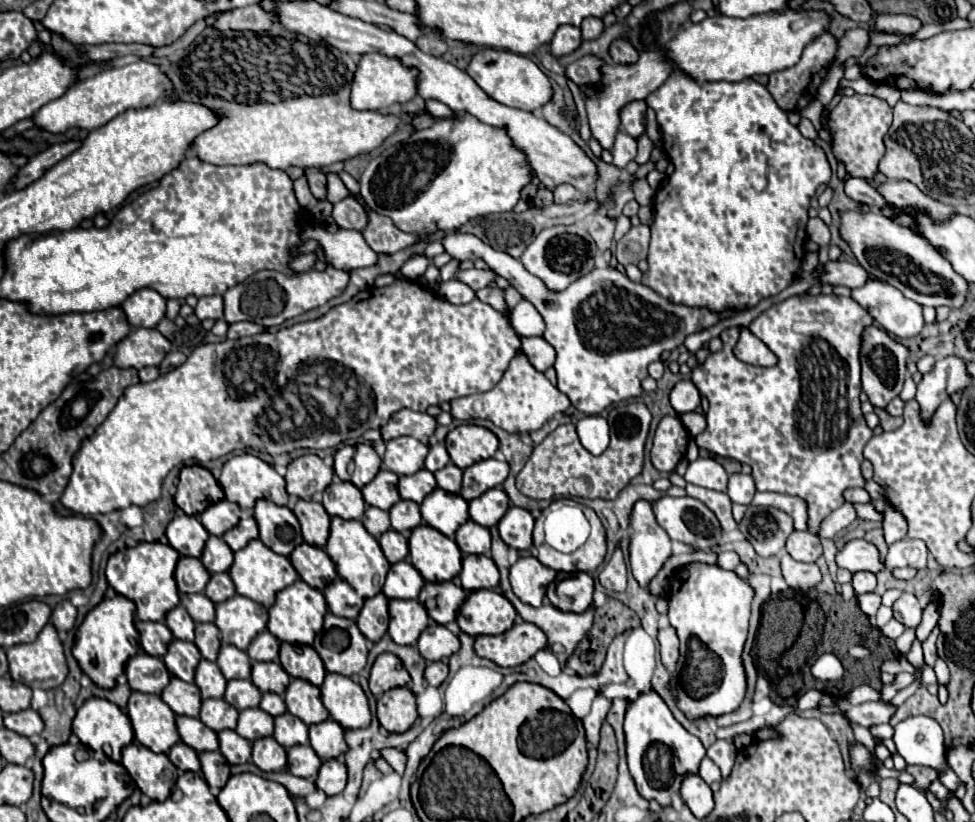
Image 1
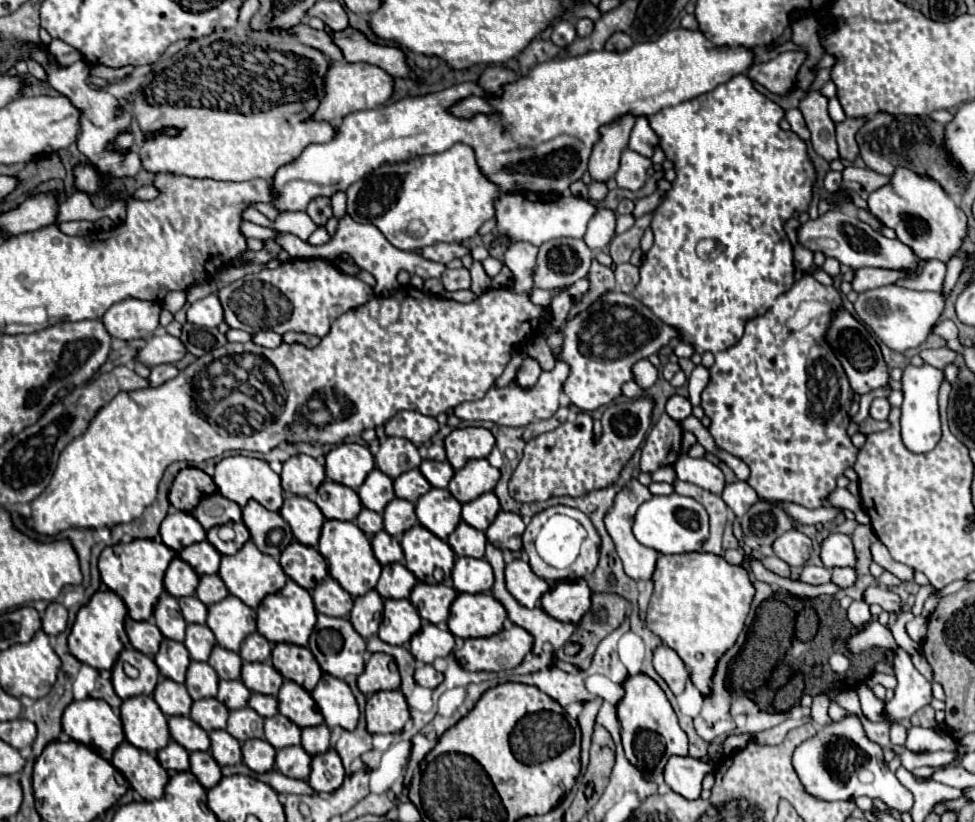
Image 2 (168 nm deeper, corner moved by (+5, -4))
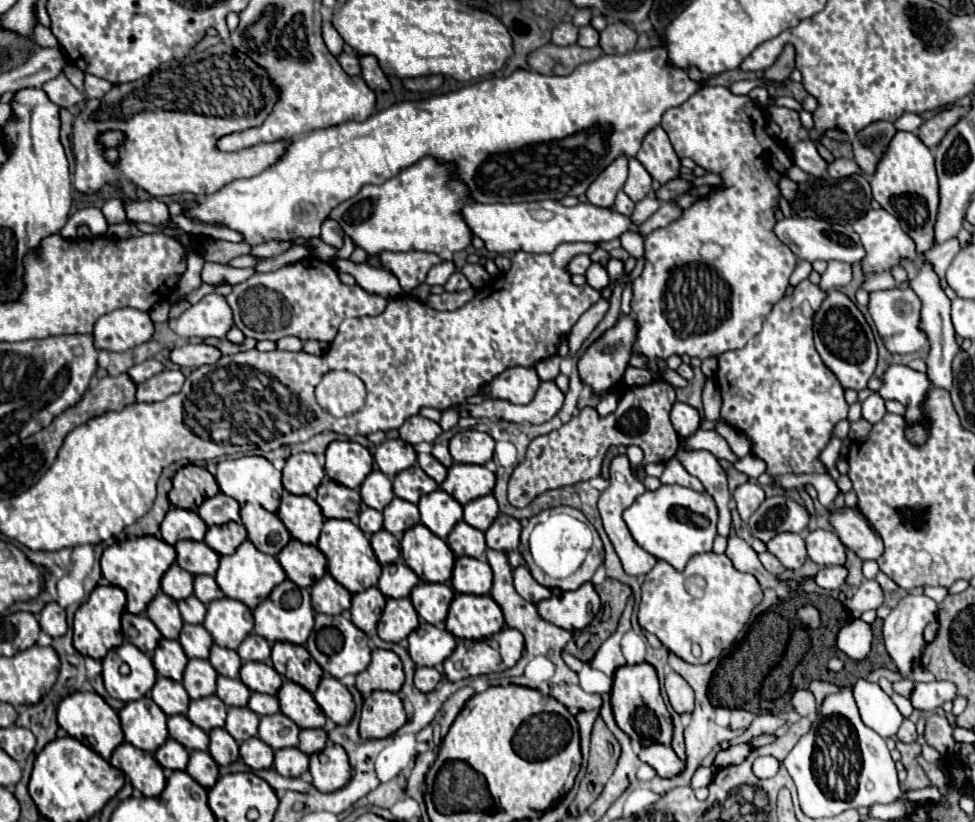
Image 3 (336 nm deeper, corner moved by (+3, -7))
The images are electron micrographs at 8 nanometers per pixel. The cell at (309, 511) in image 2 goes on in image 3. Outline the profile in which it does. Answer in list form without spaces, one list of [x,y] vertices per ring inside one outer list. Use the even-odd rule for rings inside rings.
[[[284,493],[276,515],[282,519],[282,523],[294,539],[316,545],[324,523],[324,515],[314,499],[306,495]]]

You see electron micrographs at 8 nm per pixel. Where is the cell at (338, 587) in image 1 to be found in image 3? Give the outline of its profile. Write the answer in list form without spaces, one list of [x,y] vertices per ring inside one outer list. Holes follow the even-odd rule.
[[[326,573],[312,585],[312,607],[316,613],[326,615],[340,615],[342,611],[350,609],[352,595]]]

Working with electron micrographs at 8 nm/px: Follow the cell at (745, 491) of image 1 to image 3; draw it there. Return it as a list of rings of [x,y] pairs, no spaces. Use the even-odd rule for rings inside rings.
[[[748,481],[744,485],[740,485],[736,491],[734,491],[734,499],[738,503],[738,513],[742,517],[742,521],[748,521],[750,515],[760,507],[760,503],[764,501],[764,491],[758,483],[754,481]]]

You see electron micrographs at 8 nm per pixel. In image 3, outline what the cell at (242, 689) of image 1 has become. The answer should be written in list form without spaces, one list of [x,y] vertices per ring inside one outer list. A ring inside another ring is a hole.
[[[218,677],[216,695],[224,701],[226,707],[246,707],[250,699],[250,689],[240,679]]]

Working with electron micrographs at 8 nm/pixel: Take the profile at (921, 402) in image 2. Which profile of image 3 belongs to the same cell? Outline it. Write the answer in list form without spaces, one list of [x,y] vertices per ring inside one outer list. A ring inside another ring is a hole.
[[[890,365],[882,375],[882,387],[878,389],[878,395],[882,399],[896,399],[906,405],[906,419],[912,423],[906,435],[916,445],[924,443],[924,439],[928,437],[928,427],[920,409],[924,395],[928,395],[928,389],[928,377],[910,369],[908,365]]]

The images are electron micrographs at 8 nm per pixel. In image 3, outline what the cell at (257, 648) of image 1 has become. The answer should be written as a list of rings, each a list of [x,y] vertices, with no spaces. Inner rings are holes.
[[[250,633],[238,647],[238,655],[242,657],[242,661],[268,661],[270,659],[270,643],[256,635]]]

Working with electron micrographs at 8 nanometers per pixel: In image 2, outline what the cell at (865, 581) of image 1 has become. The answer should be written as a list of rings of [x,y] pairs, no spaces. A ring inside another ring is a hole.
[[[834,568],[832,570],[832,582],[838,584],[840,588],[850,588],[858,580],[858,574],[854,568]]]

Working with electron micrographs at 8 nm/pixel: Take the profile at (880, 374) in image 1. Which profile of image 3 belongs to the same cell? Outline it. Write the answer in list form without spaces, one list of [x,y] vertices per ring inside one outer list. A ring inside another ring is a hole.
[[[838,289],[828,291],[820,309],[814,313],[814,345],[824,365],[836,375],[844,389],[866,389],[866,383],[876,369],[876,341],[860,309]]]

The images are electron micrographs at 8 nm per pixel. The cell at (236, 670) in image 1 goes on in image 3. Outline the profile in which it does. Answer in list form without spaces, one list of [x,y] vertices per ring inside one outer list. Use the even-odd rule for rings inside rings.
[[[218,645],[210,647],[208,661],[218,671],[218,675],[226,675],[226,677],[232,677],[232,679],[238,677],[238,671],[242,667],[242,659],[234,649],[224,649],[224,647],[218,647]]]

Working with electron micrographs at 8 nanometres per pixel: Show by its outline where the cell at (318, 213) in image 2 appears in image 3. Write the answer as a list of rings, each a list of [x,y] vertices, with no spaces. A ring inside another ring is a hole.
[[[326,219],[322,223],[322,233],[320,233],[322,241],[332,245],[334,249],[340,249],[344,245],[344,233],[340,231],[340,227],[336,227],[336,223],[332,223],[330,219]]]

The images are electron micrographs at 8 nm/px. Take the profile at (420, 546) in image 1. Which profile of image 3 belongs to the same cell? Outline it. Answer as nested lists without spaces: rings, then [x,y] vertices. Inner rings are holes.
[[[422,523],[410,527],[402,541],[400,551],[408,567],[416,571],[422,581],[446,583],[452,575],[454,555],[444,539],[436,537]]]

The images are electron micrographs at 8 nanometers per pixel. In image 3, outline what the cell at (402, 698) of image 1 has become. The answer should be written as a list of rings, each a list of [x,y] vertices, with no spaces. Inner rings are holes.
[[[374,691],[364,699],[360,715],[362,739],[384,739],[394,735],[406,723],[406,711],[398,693]]]

